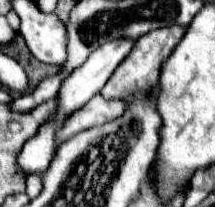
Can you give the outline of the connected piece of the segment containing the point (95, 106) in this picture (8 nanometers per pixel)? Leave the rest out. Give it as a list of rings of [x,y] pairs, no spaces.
[[[100,95],[92,97],[82,109],[74,111],[66,121],[56,129],[56,147],[62,145],[62,141],[74,137],[80,131],[86,131],[94,125],[102,125],[114,117],[120,117],[126,109],[126,101],[106,101]]]

